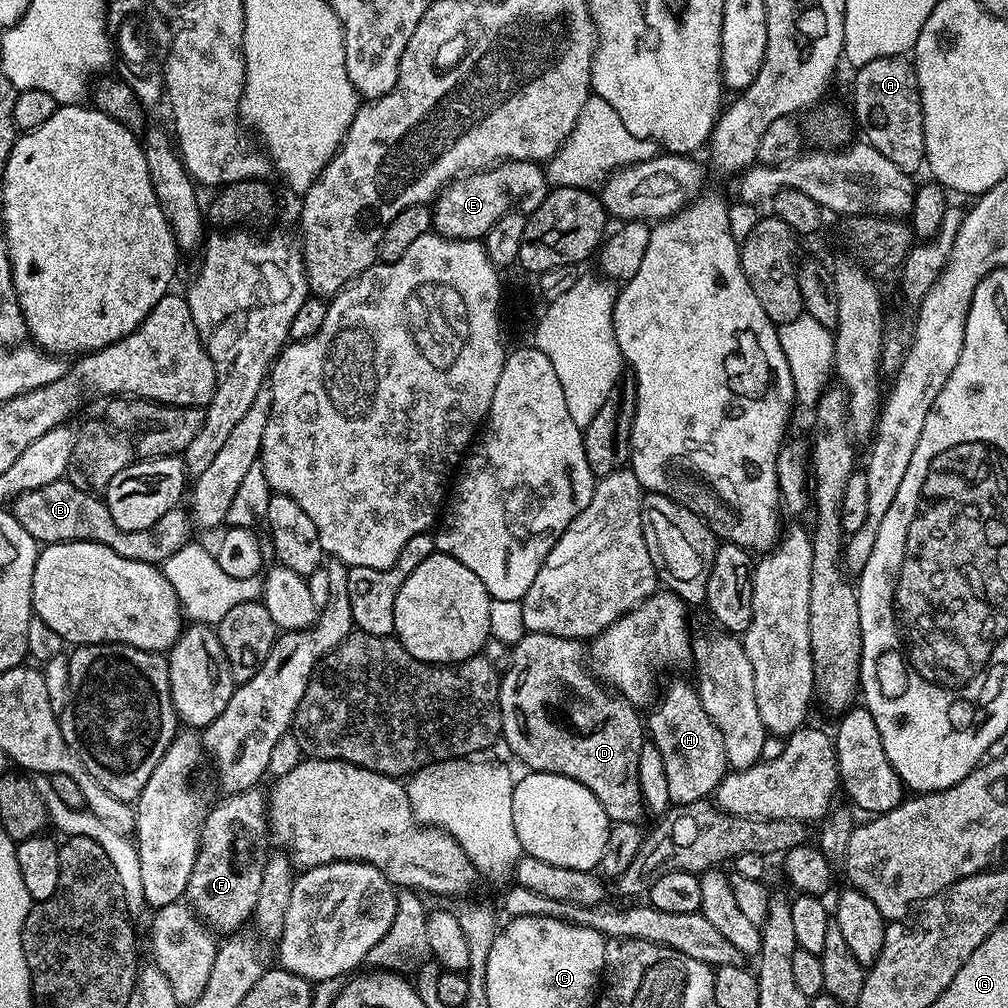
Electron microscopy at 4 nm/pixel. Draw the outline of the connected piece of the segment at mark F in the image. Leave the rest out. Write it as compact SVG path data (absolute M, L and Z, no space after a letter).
M259 791L237 792L227 797L225 804L220 804L198 828L198 847L194 858L194 870L190 870L190 882L184 891L186 903L195 913L196 919L203 922L213 933L236 932L252 919L254 902L258 902L258 886L262 886L262 871L252 864L244 864L240 852L252 848L252 823L262 816L262 796Z

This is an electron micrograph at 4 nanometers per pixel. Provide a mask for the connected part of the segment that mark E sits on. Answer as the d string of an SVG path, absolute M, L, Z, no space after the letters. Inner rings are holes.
M505 159L495 166L461 175L447 185L448 221L442 228L443 235L450 240L480 240L507 212L517 208L529 214L542 205L550 191L545 169L530 160ZM468 175L468 176L466 176Z

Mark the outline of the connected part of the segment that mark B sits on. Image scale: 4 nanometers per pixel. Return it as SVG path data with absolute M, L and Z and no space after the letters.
M63 478L19 495L13 501L12 513L17 522L37 540L37 543L45 545L70 540L94 541L96 544L109 546L116 554L130 558L131 561L159 565L163 564L166 558L170 558L170 555L176 554L193 537L191 536L193 522L191 513L183 508L182 506L172 508L145 530L121 530L110 518L109 508L101 497L78 490Z

